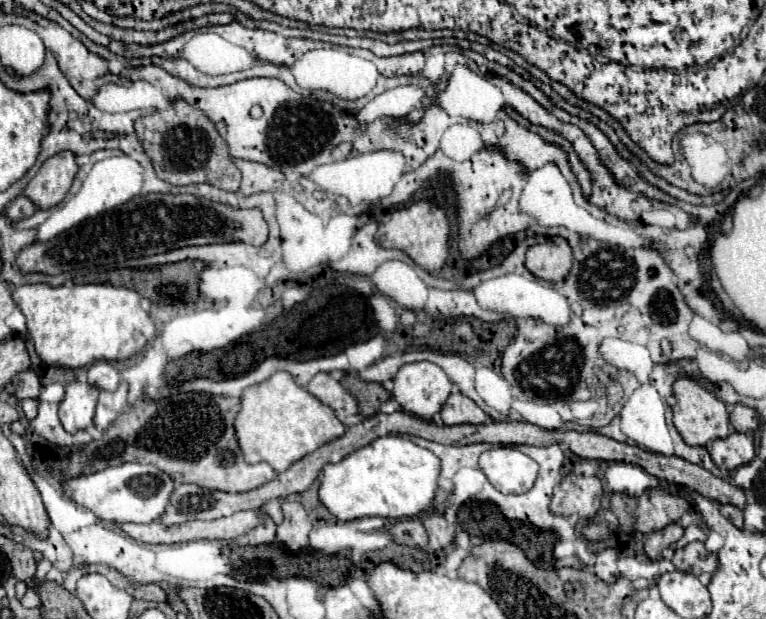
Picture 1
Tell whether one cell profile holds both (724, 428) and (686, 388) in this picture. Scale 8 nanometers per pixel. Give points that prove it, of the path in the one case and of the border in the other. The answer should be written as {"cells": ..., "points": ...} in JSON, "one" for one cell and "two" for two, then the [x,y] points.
{"cells":"one","points":[[721,416],[705,404]]}

